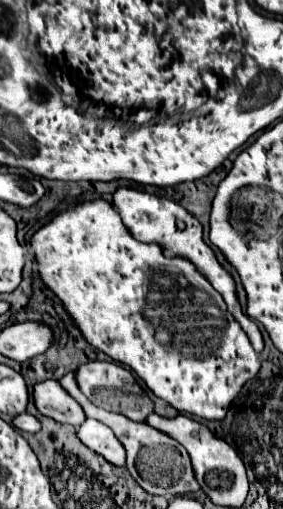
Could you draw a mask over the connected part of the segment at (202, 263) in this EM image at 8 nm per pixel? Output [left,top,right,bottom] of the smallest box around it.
[114,187,264,353]

